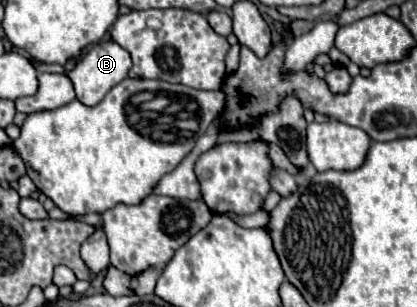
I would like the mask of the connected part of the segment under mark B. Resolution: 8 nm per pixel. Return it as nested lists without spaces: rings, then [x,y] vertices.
[[[100,41],[88,49],[82,61],[68,73],[76,97],[84,105],[98,105],[104,95],[128,77],[132,57],[124,47],[112,41]]]

